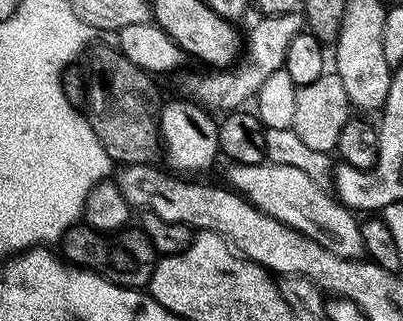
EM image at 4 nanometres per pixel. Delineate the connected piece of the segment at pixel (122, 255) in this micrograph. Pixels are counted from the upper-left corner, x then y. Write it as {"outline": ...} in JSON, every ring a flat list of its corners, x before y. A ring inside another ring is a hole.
{"outline":[[79,224,63,236,60,243,60,254,67,262,79,268,89,268,95,272,104,272,105,277,112,282,118,283,119,286,131,288,149,287,156,255,148,236,140,228,127,228,121,231,117,238,118,243,109,250,106,247,107,239,103,235,99,234,97,230,93,230,91,226]]}

